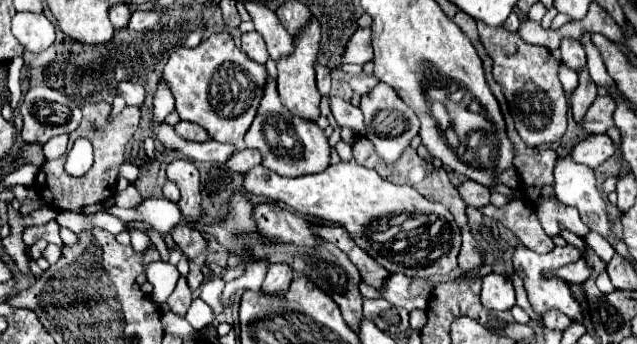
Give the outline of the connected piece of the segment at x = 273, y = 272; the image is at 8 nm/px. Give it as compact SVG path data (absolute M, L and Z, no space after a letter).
M271 264L267 278L263 282L263 292L267 294L283 294L293 280L293 270L285 264Z

